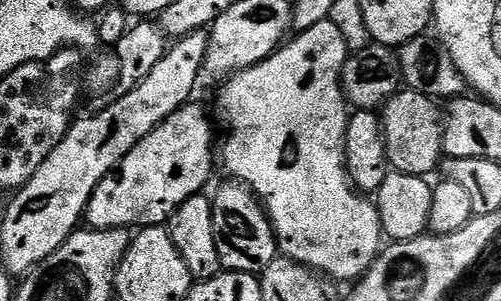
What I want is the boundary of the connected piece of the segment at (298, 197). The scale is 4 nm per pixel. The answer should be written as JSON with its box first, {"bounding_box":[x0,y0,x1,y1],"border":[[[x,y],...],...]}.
{"bounding_box":[220,21,382,281],"border":[[[331,21],[314,25],[314,29],[301,31],[292,38],[289,38],[268,59],[263,59],[261,63],[247,67],[244,71],[235,72],[223,80],[224,88],[220,91],[220,107],[224,110],[224,119],[228,122],[229,127],[228,140],[224,143],[224,167],[232,174],[229,176],[233,180],[248,184],[261,203],[264,204],[264,209],[268,212],[268,219],[276,231],[276,242],[279,250],[287,258],[295,260],[296,263],[305,263],[307,267],[321,272],[333,280],[352,279],[351,281],[356,281],[367,275],[373,264],[377,262],[376,254],[380,251],[382,226],[380,224],[380,213],[376,210],[375,202],[367,194],[357,191],[352,178],[348,176],[346,133],[348,132],[348,120],[350,118],[350,104],[348,96],[344,93],[342,76],[344,74],[344,62],[347,61],[350,52],[342,33],[338,33],[338,25],[334,25]]]}

